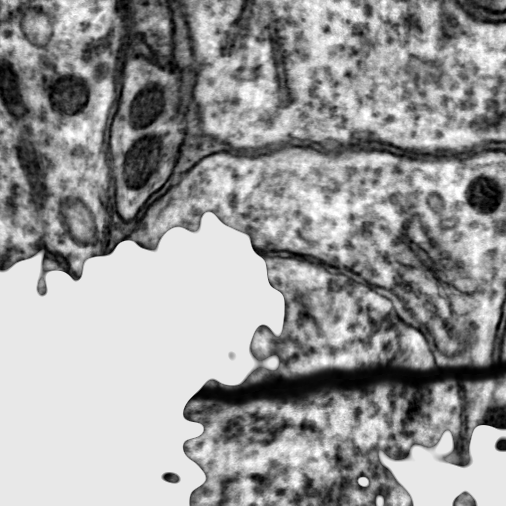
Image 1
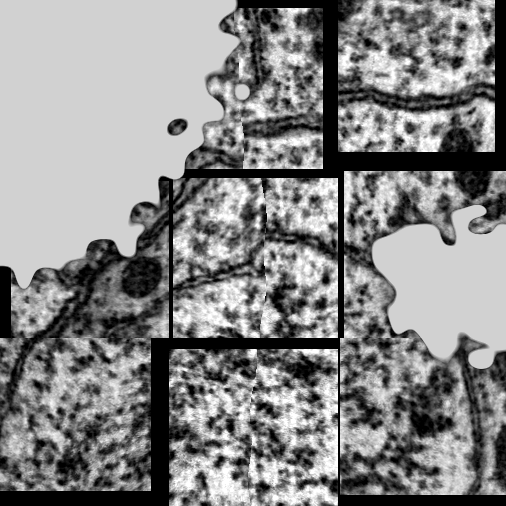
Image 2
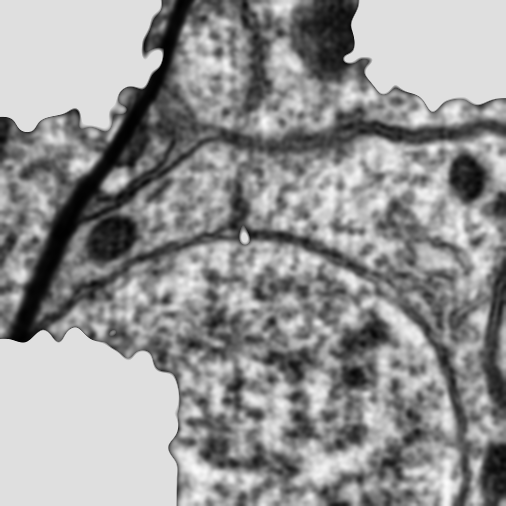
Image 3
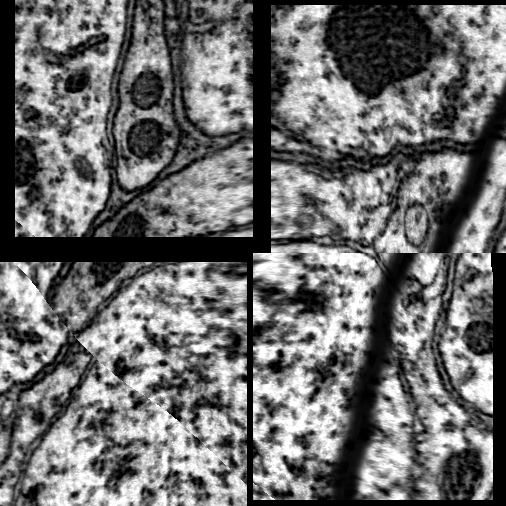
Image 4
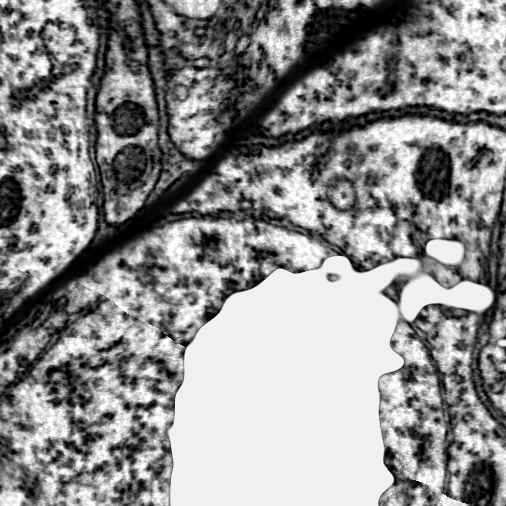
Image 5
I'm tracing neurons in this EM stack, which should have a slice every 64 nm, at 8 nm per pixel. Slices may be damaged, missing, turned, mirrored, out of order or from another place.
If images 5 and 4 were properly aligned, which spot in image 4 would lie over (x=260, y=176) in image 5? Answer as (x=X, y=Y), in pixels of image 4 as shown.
(x=356, y=202)

